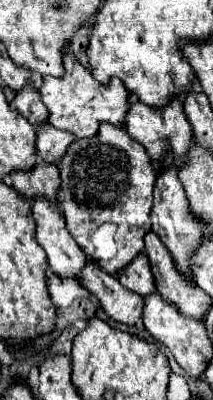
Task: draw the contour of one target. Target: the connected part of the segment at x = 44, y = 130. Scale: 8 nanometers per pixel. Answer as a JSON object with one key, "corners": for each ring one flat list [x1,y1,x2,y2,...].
{"corners":[[49,122,39,124,35,128,35,132,37,132,37,156,43,162,57,164,59,158,63,156,63,152,67,150,67,146,75,140,75,136,71,136,71,132,57,130]]}

